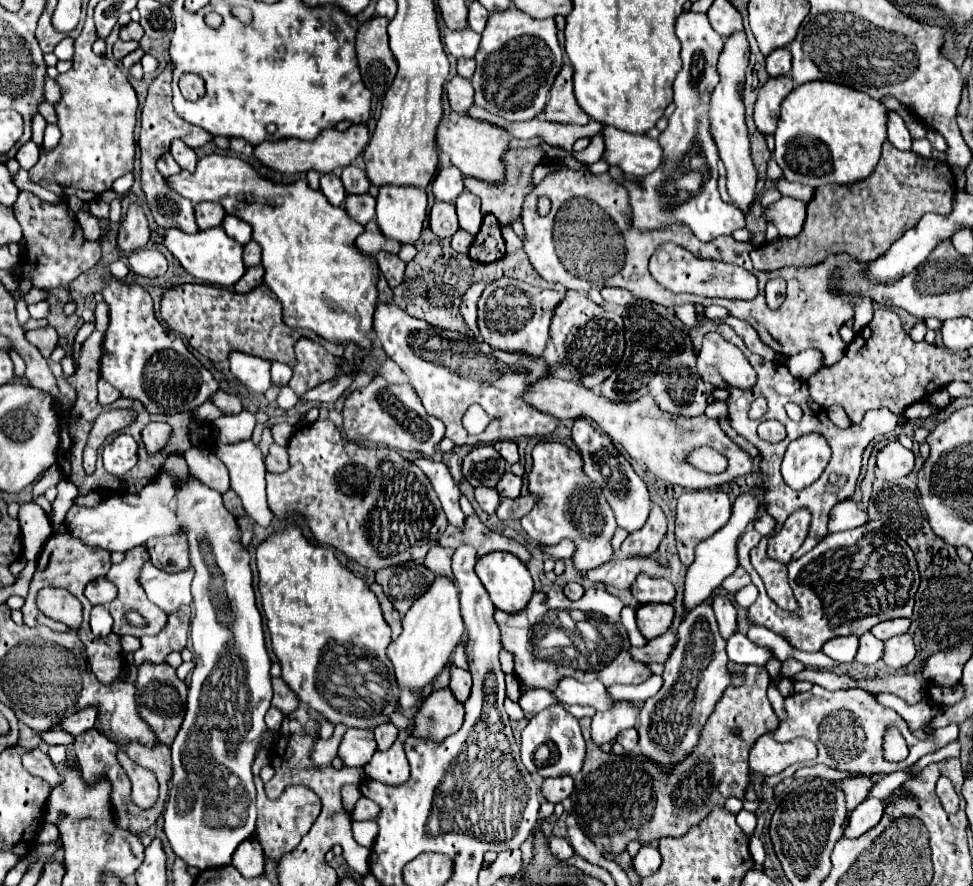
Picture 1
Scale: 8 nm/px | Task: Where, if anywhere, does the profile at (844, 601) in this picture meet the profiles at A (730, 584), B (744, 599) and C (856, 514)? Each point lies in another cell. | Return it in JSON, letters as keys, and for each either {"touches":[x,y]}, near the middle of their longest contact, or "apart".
{"A":{"touches":[746,572]},"B":{"touches":[757,596]},"C":{"touches":[849,529]}}

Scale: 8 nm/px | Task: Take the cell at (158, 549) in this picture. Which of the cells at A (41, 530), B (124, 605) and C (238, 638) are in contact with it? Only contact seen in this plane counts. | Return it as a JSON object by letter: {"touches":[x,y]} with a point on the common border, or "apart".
{"A":"apart","B":{"touches":[146,551]},"C":{"touches":[172,535]}}

